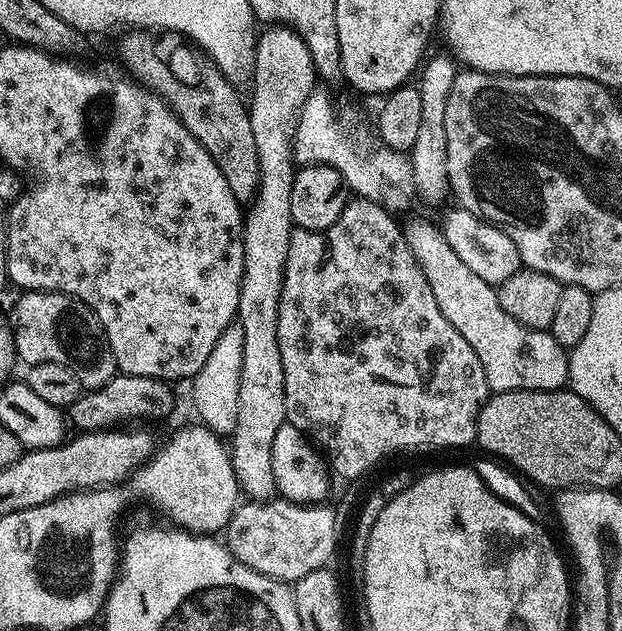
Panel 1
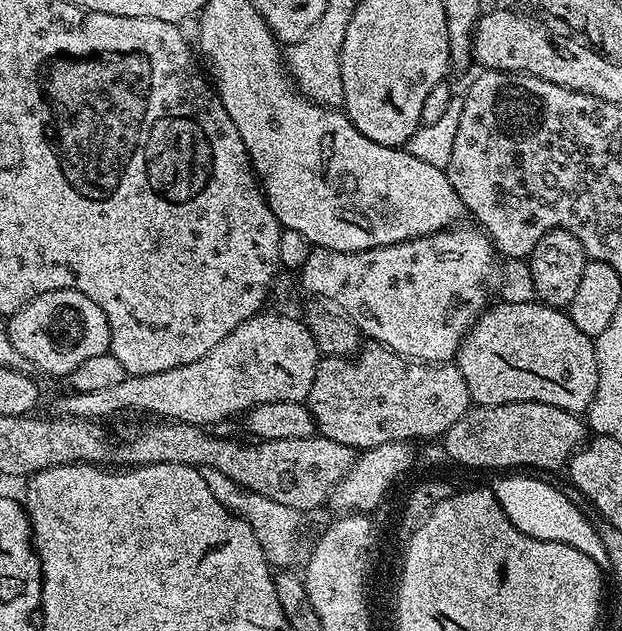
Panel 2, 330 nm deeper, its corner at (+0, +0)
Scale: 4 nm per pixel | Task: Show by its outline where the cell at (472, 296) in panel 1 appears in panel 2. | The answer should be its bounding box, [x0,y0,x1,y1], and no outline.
[458,304,598,413]

